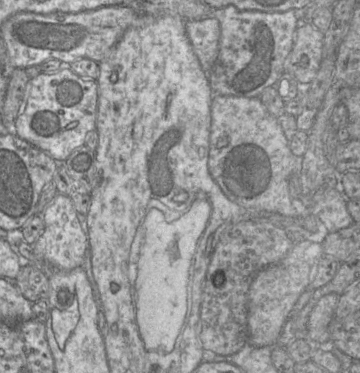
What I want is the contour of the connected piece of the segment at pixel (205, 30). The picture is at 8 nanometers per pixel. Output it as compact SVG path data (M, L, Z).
M214 16L185 20L186 34L201 67L209 72L219 52L221 28Z

